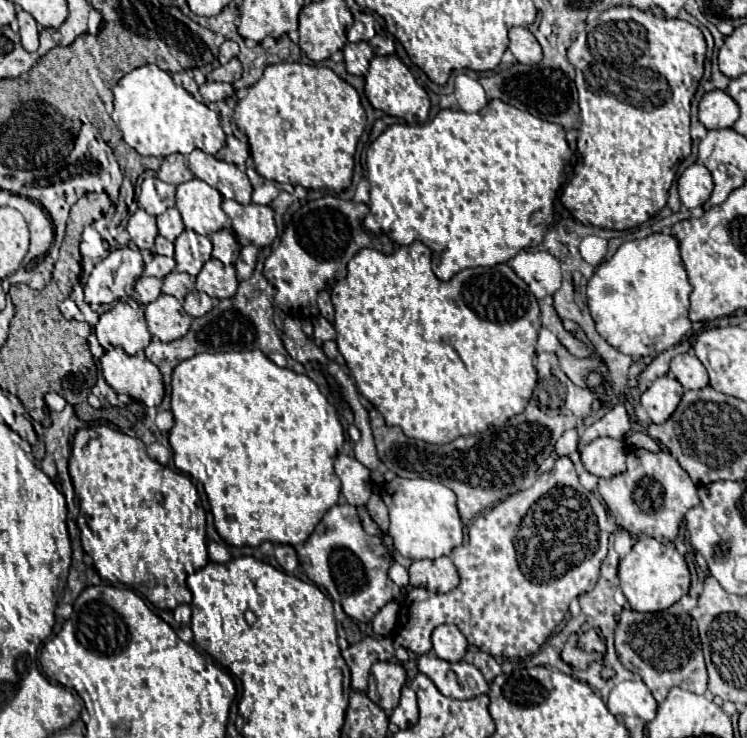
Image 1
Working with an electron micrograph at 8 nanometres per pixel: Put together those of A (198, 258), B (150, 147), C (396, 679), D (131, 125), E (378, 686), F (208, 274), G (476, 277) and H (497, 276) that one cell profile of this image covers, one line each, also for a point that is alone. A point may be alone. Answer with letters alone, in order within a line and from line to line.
A
B D
C E
F
G H

